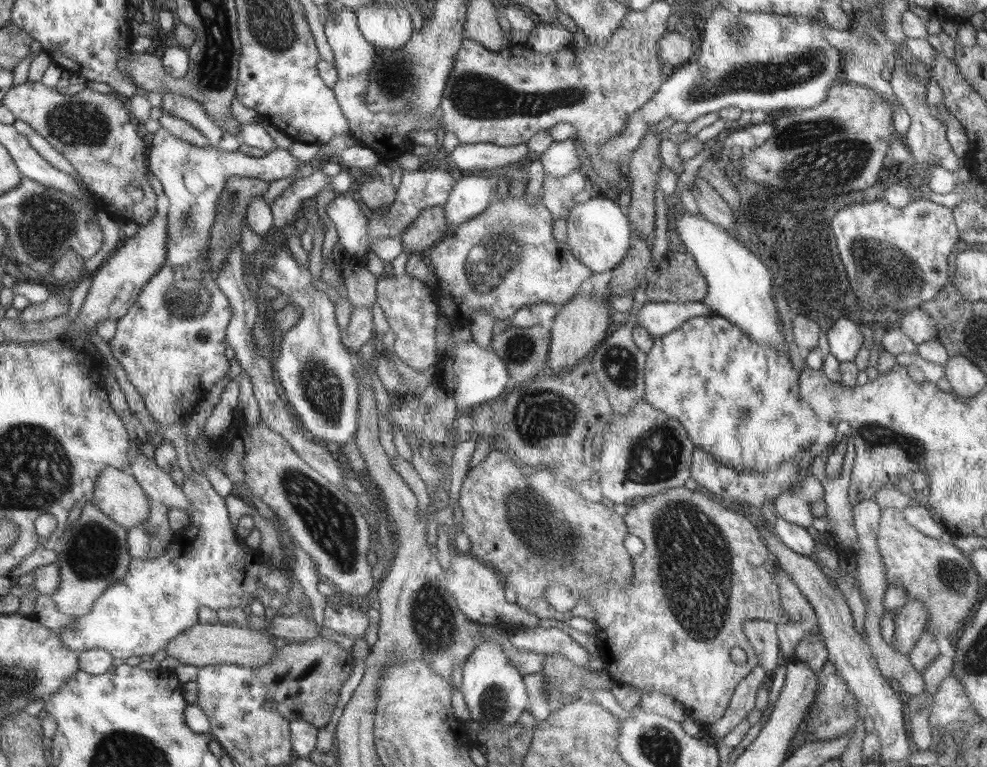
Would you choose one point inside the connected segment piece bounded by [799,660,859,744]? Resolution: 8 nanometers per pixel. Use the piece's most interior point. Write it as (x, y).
(834, 713)

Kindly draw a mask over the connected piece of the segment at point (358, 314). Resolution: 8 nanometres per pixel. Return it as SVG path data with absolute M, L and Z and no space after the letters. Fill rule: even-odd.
M355 308L348 326L341 331L341 343L347 350L354 352L368 342L373 335L374 323L368 308Z

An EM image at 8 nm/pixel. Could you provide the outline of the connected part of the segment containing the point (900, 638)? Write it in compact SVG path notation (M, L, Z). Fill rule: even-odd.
M910 600L900 607L893 616L895 630L891 647L908 655L922 636L926 619L926 609L919 600Z

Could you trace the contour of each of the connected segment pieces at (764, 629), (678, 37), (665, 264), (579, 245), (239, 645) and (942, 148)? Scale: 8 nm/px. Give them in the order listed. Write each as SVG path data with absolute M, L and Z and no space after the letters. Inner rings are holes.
M750 619L743 624L744 634L758 655L758 665L770 674L781 666L777 625L760 619Z
M678 30L666 31L658 41L660 62L670 64L674 68L684 66L695 59L698 47L692 40L682 36Z
M667 251L653 265L645 291L648 302L698 302L706 296L706 279L689 252Z
M591 194L582 203L571 207L566 220L568 233L566 244L569 245L570 250L573 250L573 254L594 273L617 268L628 256L631 249L630 240L633 240L628 226L631 222L628 222L620 205L616 204L616 197Z
M225 623L198 624L193 626L169 642L165 649L168 657L177 658L181 664L192 664L202 668L216 664L230 664L236 666L256 668L264 666L273 660L275 650L271 635L261 631L252 631L245 625L226 625Z
M897 56L896 65L892 73L889 86L893 90L897 102L900 103L905 111L911 116L911 125L908 132L902 137L905 145L912 152L914 158L920 163L930 164L931 160L936 160L938 165L950 172L958 172L965 164L964 159L960 158L950 146L946 138L946 127L941 120L936 119L928 107L925 97L927 88L909 71L906 62Z

